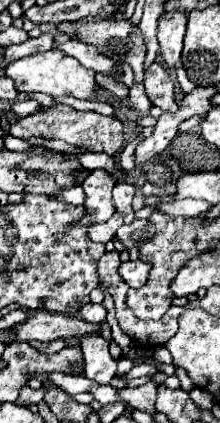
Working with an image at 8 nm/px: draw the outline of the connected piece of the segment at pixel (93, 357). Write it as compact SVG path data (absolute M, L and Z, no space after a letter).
M84 336L80 338L84 348L84 362L86 372L84 376L94 380L96 384L110 384L110 380L116 374L116 360L108 352L108 340L100 336Z

